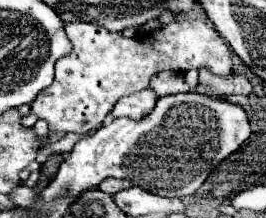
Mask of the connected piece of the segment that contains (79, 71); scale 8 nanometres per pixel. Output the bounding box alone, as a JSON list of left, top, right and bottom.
[31,19,235,135]

